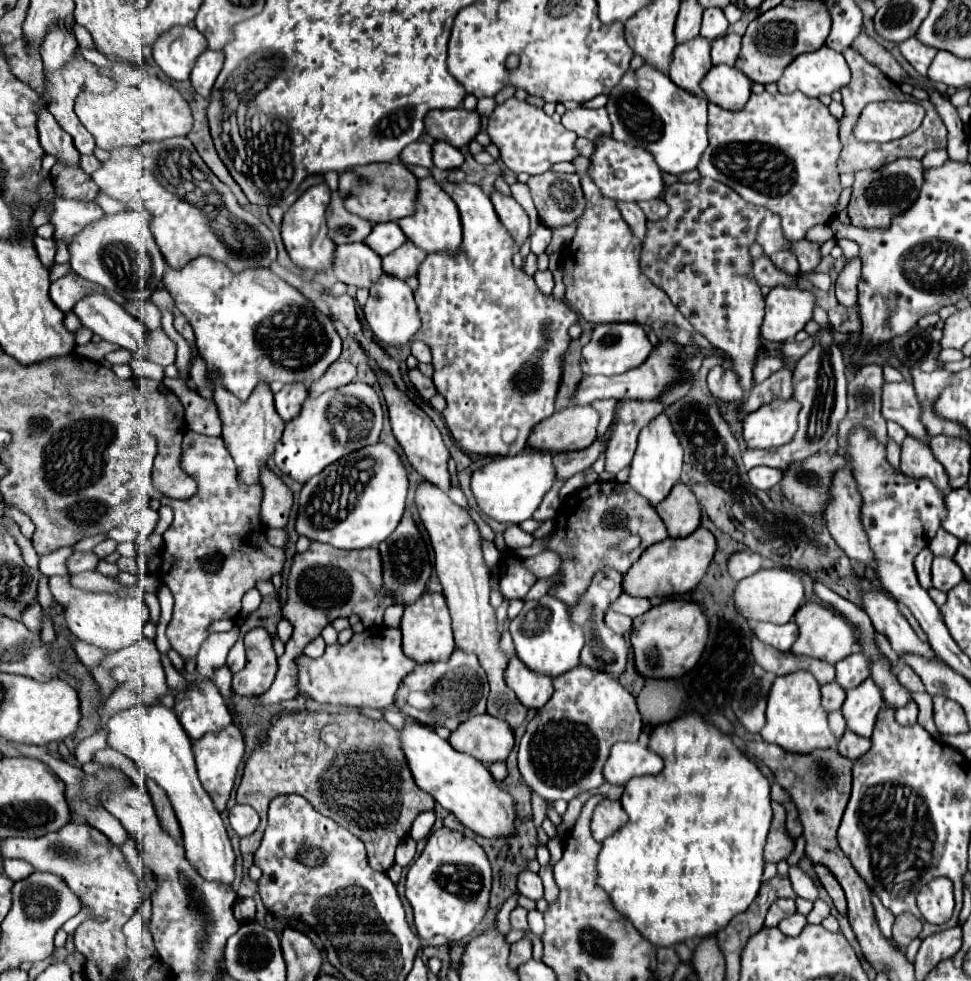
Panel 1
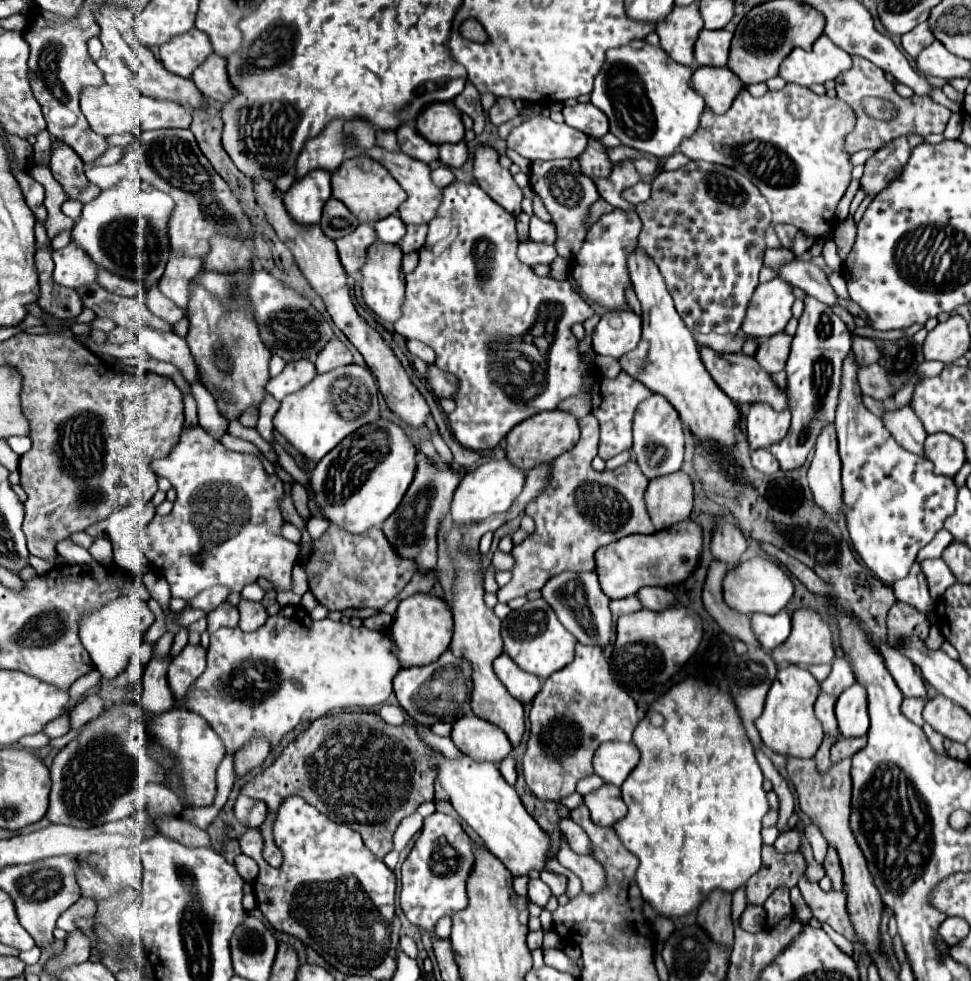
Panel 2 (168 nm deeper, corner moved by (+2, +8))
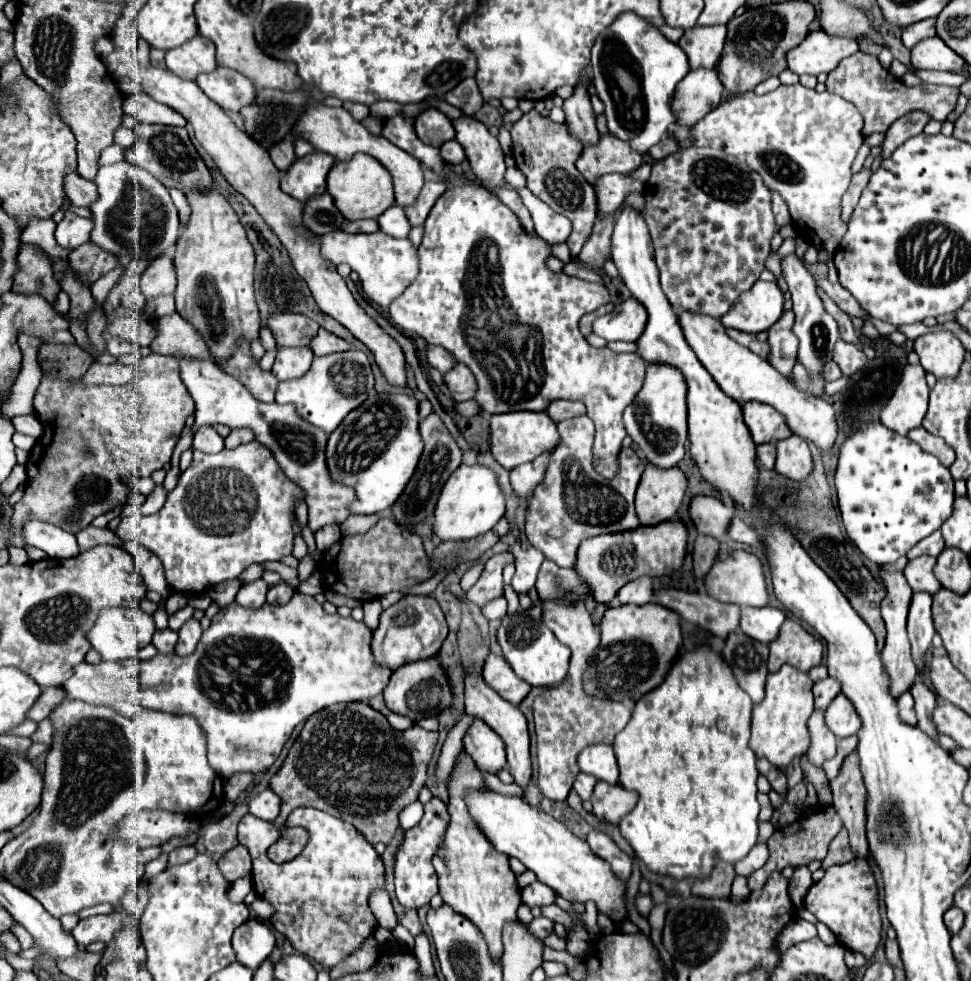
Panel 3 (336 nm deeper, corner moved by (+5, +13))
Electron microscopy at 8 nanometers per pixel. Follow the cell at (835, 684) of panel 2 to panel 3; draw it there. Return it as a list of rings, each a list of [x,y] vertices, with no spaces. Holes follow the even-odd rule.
[[[825,678],[821,682],[815,682],[813,686],[813,696],[815,696],[815,710],[825,712],[827,706],[831,704],[831,700],[841,692],[841,686],[835,678]]]

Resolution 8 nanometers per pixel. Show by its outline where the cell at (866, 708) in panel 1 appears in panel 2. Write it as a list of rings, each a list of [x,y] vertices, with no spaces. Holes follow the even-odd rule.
[[[854,683],[836,701],[836,719],[842,737],[862,737],[868,733],[866,689]]]

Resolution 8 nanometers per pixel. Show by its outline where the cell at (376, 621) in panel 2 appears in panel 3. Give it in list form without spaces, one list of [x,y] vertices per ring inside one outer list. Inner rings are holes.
[[[369,600],[369,602],[363,602],[363,610],[365,610],[365,624],[375,630],[377,628],[377,620],[379,620],[379,614],[381,614],[381,600]]]

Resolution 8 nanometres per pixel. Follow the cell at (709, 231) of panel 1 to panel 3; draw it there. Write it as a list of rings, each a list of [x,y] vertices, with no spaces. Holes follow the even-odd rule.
[[[691,146],[657,160],[643,192],[647,200],[643,218],[651,232],[661,288],[667,300],[677,310],[693,310],[721,318],[739,294],[759,280],[765,260],[771,254],[771,238],[777,232],[777,224],[771,212],[771,192],[763,184],[763,178],[731,154]]]

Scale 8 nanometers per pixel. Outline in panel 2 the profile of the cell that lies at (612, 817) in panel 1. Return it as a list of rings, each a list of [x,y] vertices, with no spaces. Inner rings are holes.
[[[602,785],[594,793],[588,793],[584,797],[584,803],[590,809],[592,821],[602,827],[614,825],[628,811],[626,803],[620,799],[620,787],[614,785]]]

